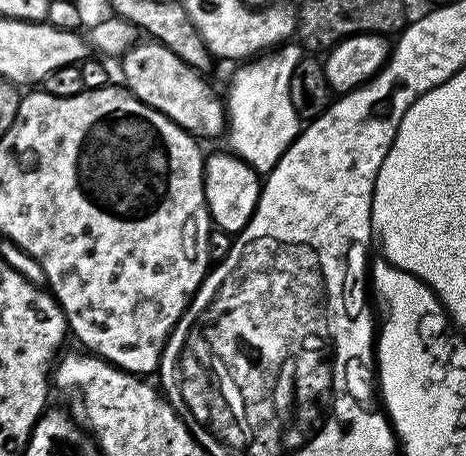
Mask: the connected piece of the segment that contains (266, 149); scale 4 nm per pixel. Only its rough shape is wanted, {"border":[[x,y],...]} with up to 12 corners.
{"border":[[291,61],[238,66],[230,148],[261,175],[301,130]]}

